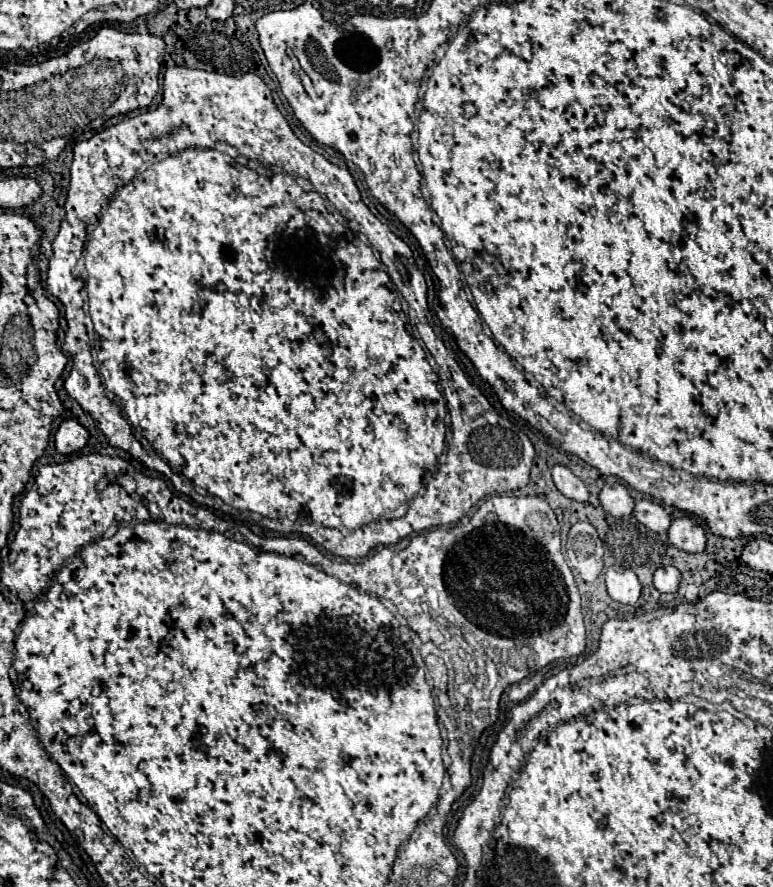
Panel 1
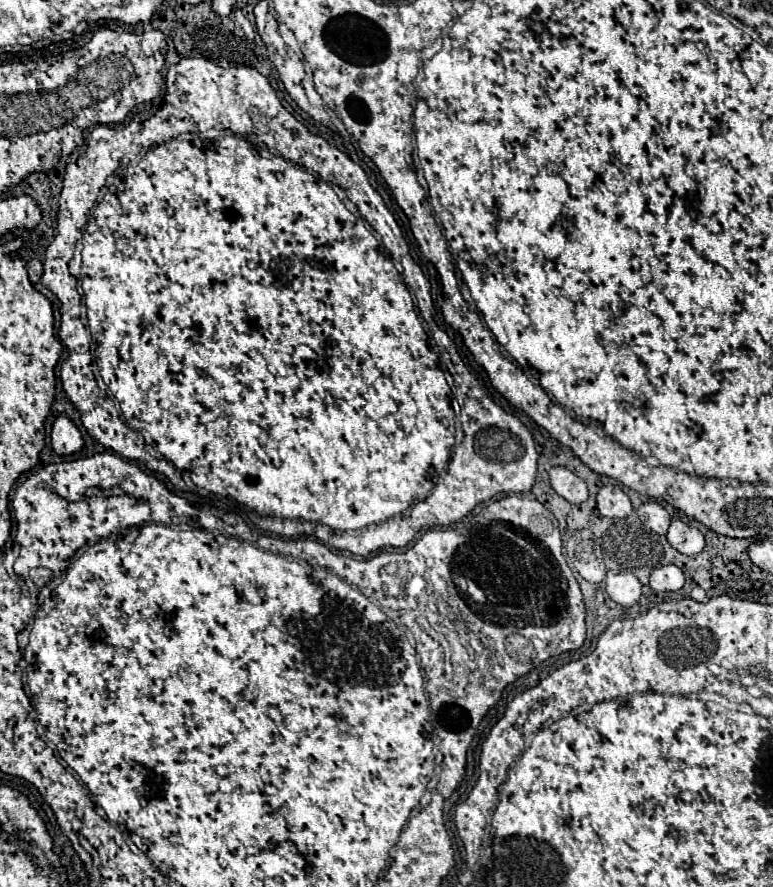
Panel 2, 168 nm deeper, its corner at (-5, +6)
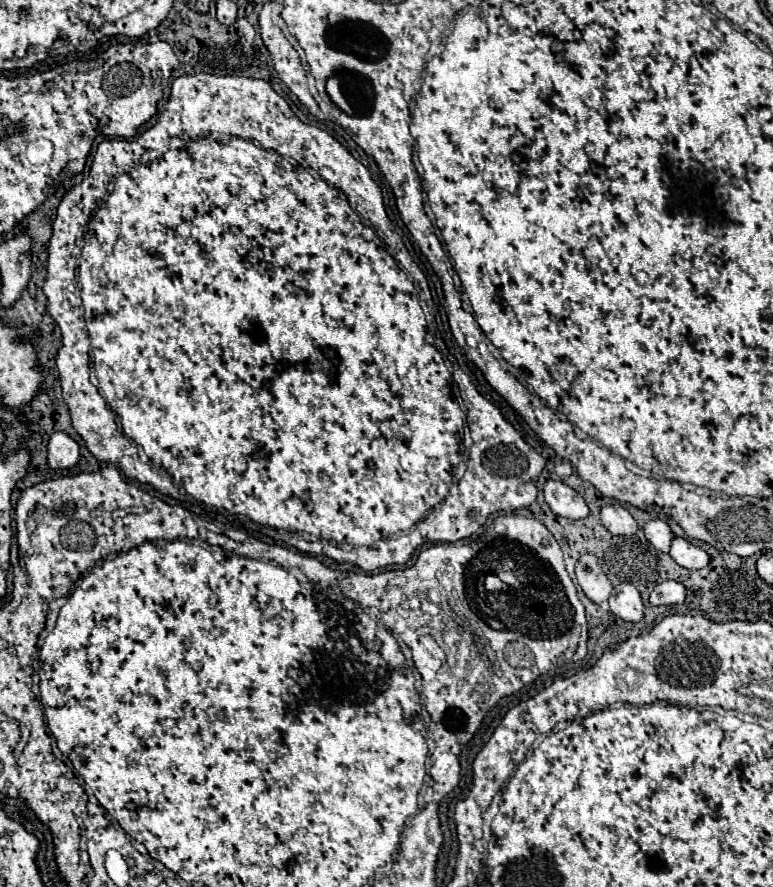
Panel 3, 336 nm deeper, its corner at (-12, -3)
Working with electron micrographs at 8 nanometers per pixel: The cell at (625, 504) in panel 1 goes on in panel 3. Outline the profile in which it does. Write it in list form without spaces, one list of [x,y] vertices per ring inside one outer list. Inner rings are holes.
[[[610,504],[602,508],[602,524],[610,534],[616,536],[632,536],[636,534],[636,520],[622,504]]]

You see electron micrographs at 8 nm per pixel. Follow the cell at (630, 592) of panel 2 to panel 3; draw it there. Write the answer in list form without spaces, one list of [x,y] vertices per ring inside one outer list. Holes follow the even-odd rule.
[[[628,582],[616,586],[610,596],[610,612],[626,622],[640,622],[644,612],[640,592]]]

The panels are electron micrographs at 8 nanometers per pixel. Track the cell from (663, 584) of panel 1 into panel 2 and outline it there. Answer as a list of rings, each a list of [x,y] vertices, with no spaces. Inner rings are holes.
[[[663,565],[651,573],[651,589],[655,591],[679,591],[685,583],[685,575],[677,565]]]

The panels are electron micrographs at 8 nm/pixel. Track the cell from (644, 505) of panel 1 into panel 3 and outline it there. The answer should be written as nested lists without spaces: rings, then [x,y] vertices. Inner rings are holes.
[[[656,518],[656,520],[650,520],[646,526],[644,526],[644,534],[646,534],[646,540],[660,552],[668,552],[670,550],[670,542],[672,542],[672,532],[670,532],[670,526],[668,522]]]

